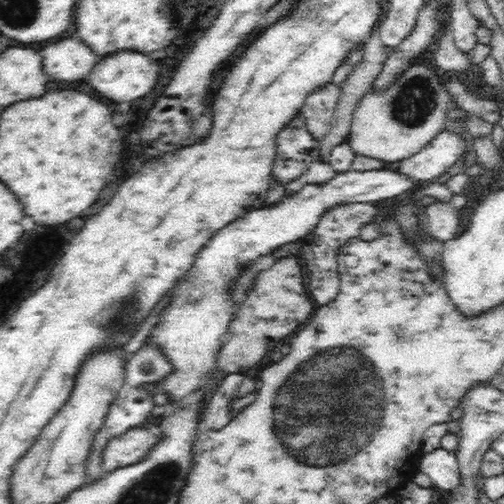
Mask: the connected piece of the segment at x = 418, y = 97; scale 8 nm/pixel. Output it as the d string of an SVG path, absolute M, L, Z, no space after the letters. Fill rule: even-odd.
M412 63L387 89L363 94L354 110L347 136L354 154L384 162L400 162L420 152L434 136L444 131L454 104L442 85L440 74L424 64Z

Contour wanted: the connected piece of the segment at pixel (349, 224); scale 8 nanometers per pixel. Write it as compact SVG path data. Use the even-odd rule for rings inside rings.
M348 202L338 204L322 214L318 224L312 232L308 232L304 239L300 240L300 252L298 257L305 270L305 284L311 299L317 307L326 306L328 302L334 301L338 290L340 290L338 272L339 248L346 244L348 239L359 236L360 228L365 224L376 222L379 219L378 210L372 202Z

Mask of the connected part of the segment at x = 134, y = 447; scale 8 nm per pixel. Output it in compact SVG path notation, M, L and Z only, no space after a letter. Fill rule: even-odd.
M136 427L110 439L101 456L102 468L112 472L141 461L158 443L159 435L150 434L150 428Z

